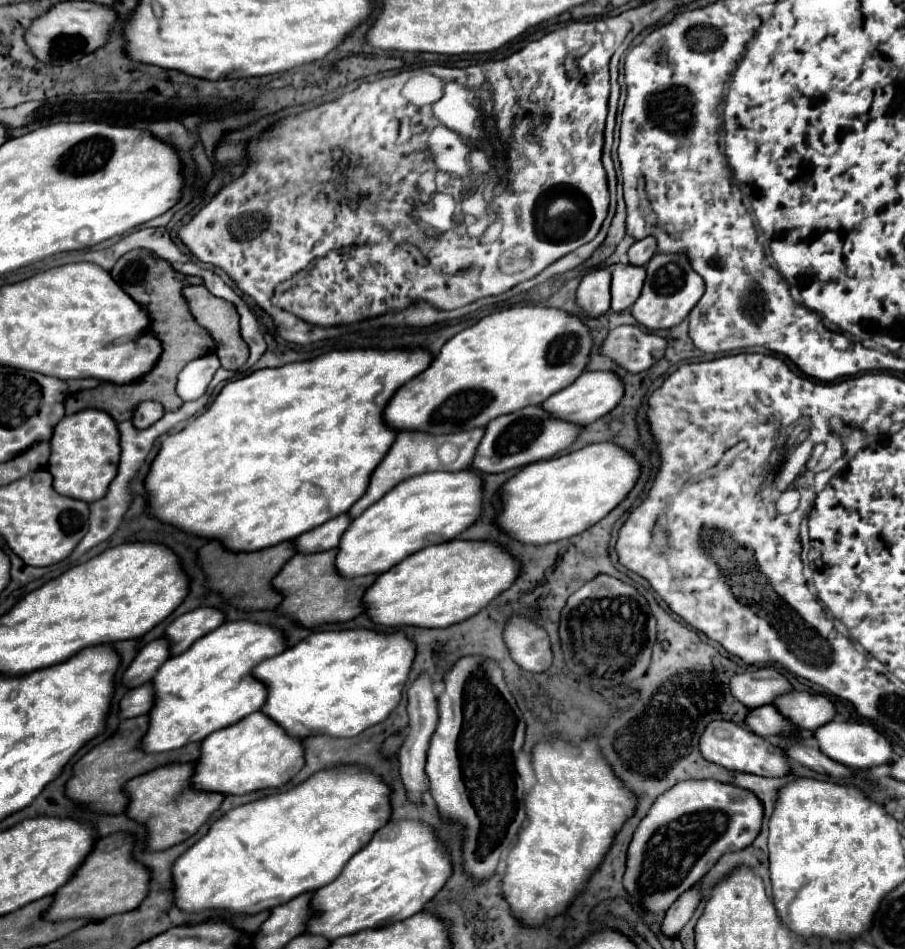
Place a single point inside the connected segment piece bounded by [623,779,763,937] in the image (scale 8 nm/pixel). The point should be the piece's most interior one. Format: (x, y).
(688, 828)

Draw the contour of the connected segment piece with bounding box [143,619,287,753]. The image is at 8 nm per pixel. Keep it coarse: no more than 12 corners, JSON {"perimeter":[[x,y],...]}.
{"perimeter":[[225,621],[153,677],[143,751],[259,711],[275,625]]}

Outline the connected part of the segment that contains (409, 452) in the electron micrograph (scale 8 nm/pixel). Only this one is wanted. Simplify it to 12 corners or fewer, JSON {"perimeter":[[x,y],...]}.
{"perimeter":[[483,427],[397,433],[353,519],[427,471],[469,469]]}

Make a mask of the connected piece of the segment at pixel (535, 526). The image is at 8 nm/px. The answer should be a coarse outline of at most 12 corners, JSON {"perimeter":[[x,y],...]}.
{"perimeter":[[617,443],[523,467],[497,523],[533,545],[579,535],[635,487]]}

